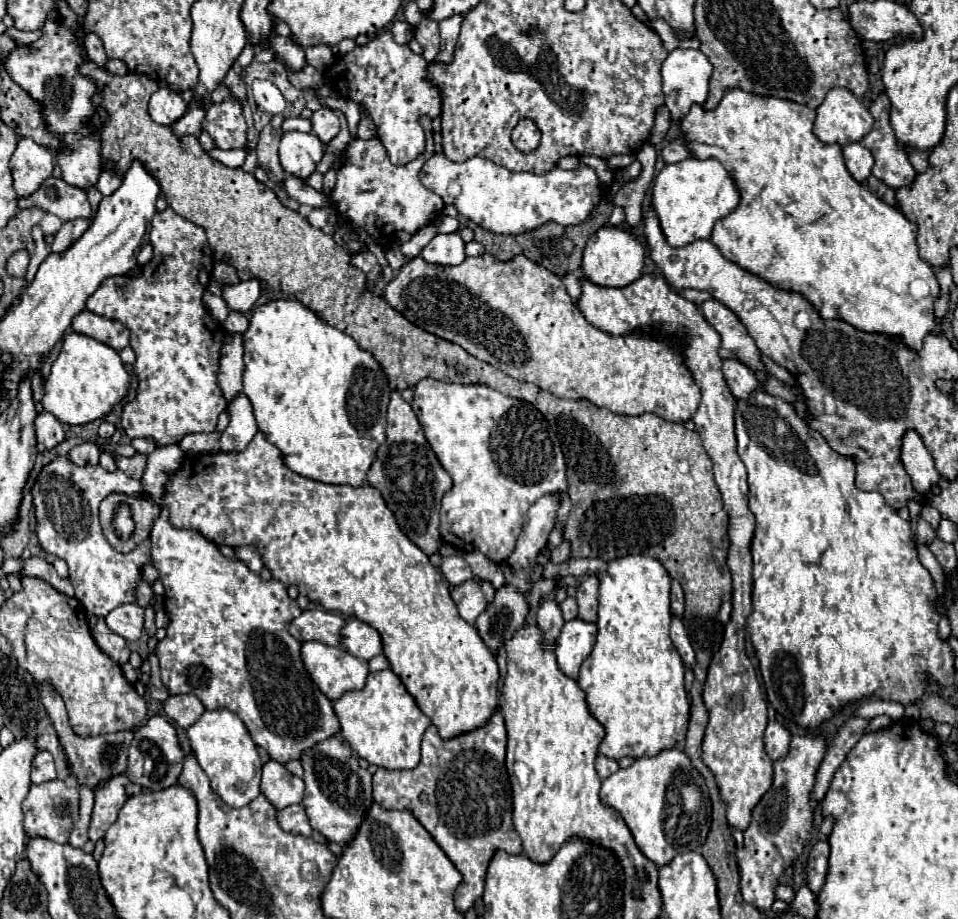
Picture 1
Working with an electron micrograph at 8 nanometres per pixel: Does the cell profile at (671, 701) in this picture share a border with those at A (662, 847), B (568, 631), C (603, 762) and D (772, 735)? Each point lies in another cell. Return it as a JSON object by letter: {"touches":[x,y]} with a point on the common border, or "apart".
{"A":{"touches":[657,752]},"B":{"touches":[590,651]},"C":{"touches":[607,756]},"D":"apart"}

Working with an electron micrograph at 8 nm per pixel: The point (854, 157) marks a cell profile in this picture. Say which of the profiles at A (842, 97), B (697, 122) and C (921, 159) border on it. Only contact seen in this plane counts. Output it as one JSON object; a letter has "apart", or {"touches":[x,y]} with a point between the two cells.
{"A":{"touches":[850,142]},"B":{"touches":[848,170]},"C":"apart"}

